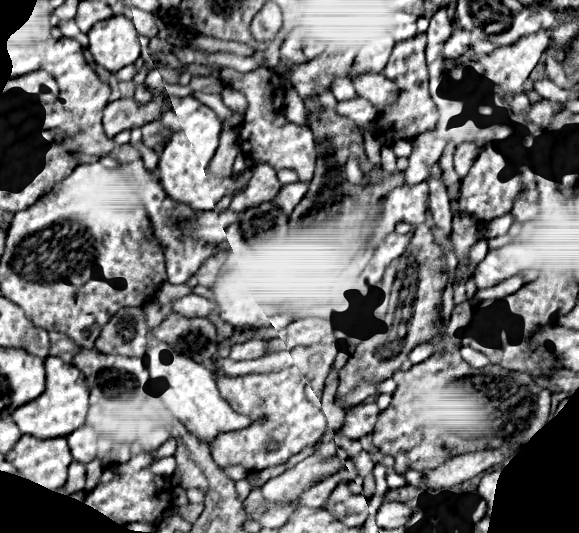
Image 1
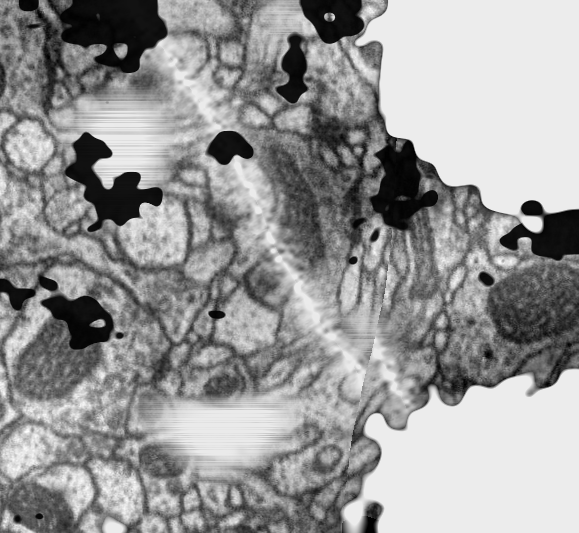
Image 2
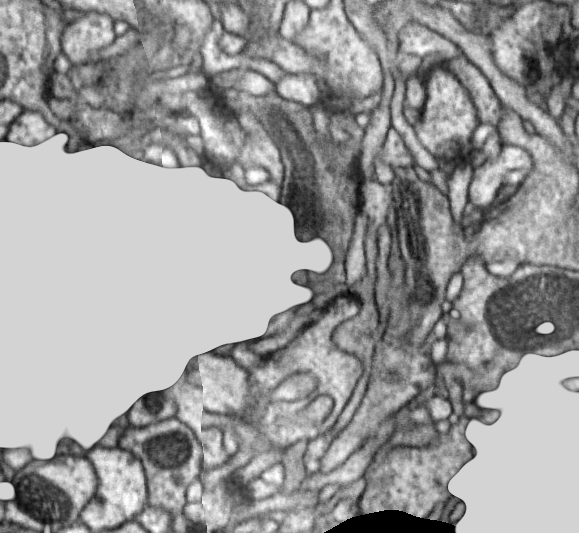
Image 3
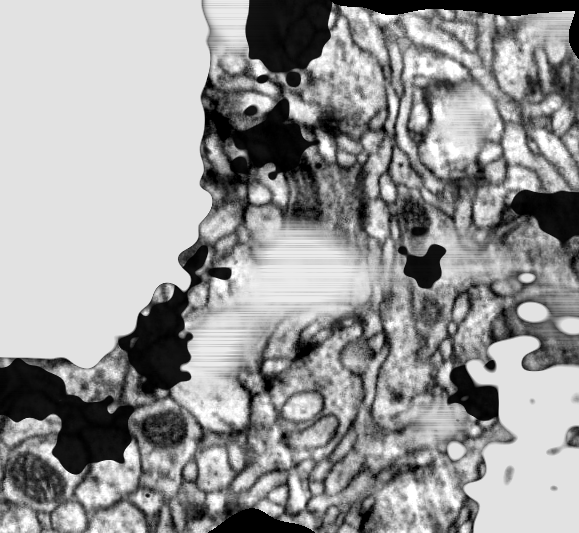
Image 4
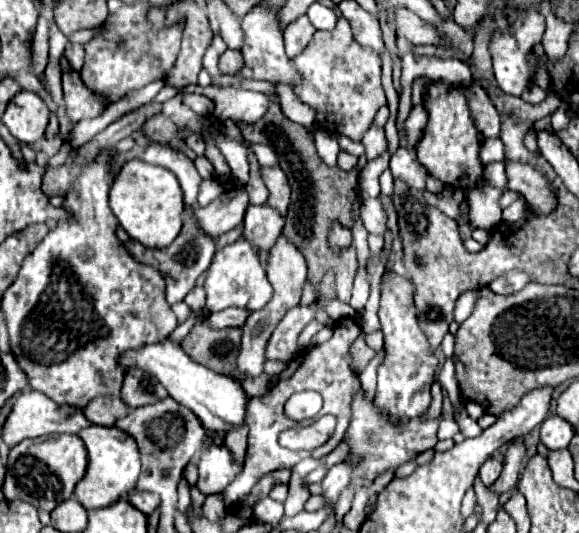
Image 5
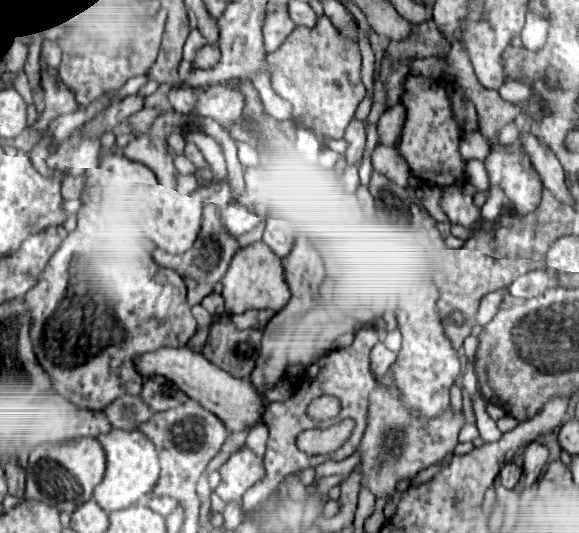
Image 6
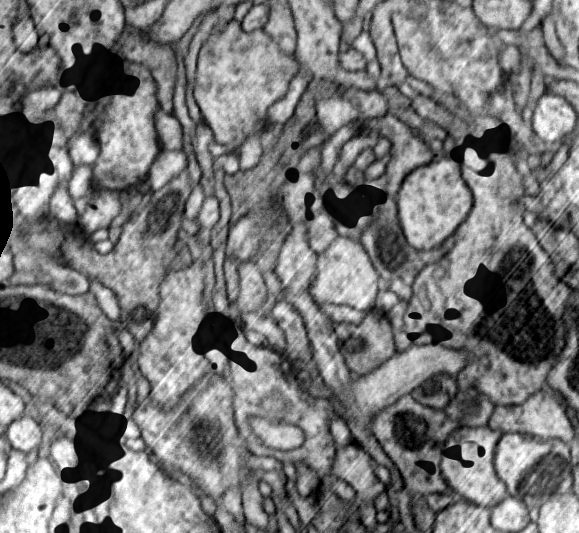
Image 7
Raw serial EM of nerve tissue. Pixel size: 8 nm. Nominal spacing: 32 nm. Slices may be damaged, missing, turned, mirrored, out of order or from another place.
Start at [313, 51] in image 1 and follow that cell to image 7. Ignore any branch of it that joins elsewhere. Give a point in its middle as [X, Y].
[350, 60]

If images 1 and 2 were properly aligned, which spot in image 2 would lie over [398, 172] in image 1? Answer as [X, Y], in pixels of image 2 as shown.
[358, 160]

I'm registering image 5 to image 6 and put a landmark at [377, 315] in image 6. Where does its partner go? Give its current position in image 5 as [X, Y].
[357, 311]

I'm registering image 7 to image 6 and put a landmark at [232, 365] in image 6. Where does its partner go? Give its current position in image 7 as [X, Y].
[366, 361]

